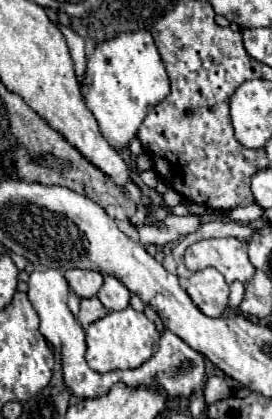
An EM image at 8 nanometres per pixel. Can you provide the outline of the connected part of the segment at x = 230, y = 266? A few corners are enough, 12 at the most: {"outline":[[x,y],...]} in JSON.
{"outline":[[199,240],[185,250],[191,272],[217,268],[229,284],[255,274],[247,244]]}

